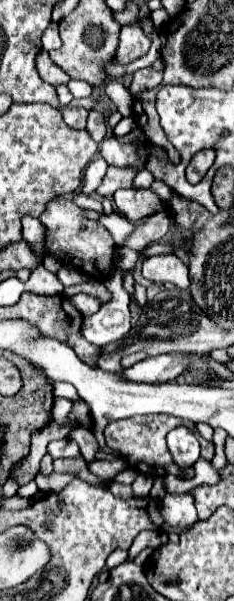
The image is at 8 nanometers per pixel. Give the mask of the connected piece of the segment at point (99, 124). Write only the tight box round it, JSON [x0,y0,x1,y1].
[86,111,106,143]

